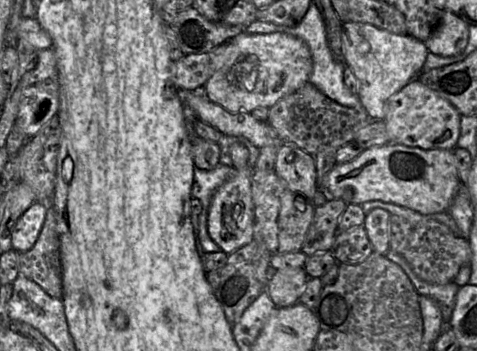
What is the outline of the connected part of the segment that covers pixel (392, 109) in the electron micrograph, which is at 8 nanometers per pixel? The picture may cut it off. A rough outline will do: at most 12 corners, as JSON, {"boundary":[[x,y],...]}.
{"boundary":[[416,78],[386,100],[391,143],[453,150],[461,116]]}

